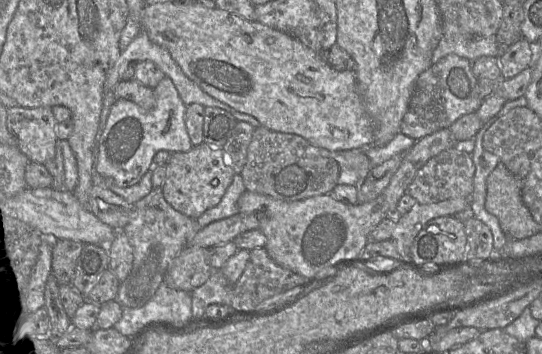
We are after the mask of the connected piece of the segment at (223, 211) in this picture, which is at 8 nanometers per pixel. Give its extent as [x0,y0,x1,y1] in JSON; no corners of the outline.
[114,174,245,308]

